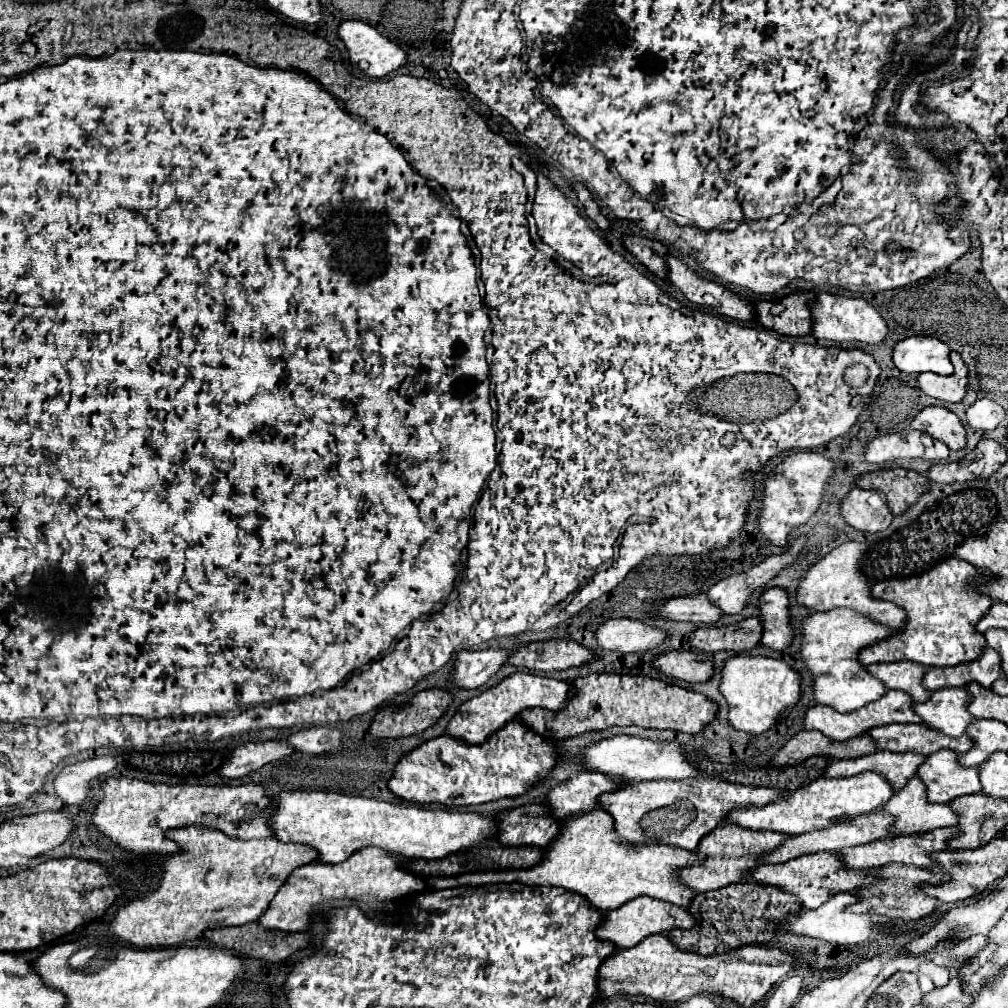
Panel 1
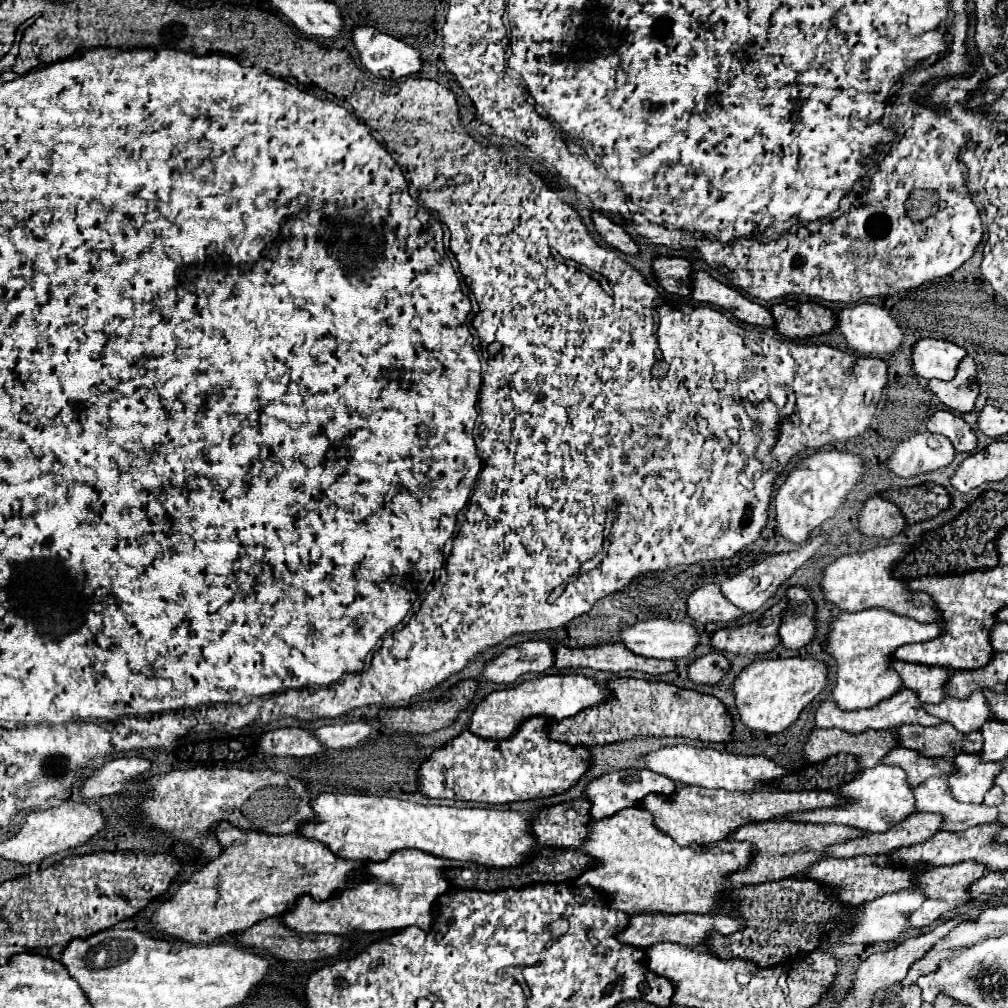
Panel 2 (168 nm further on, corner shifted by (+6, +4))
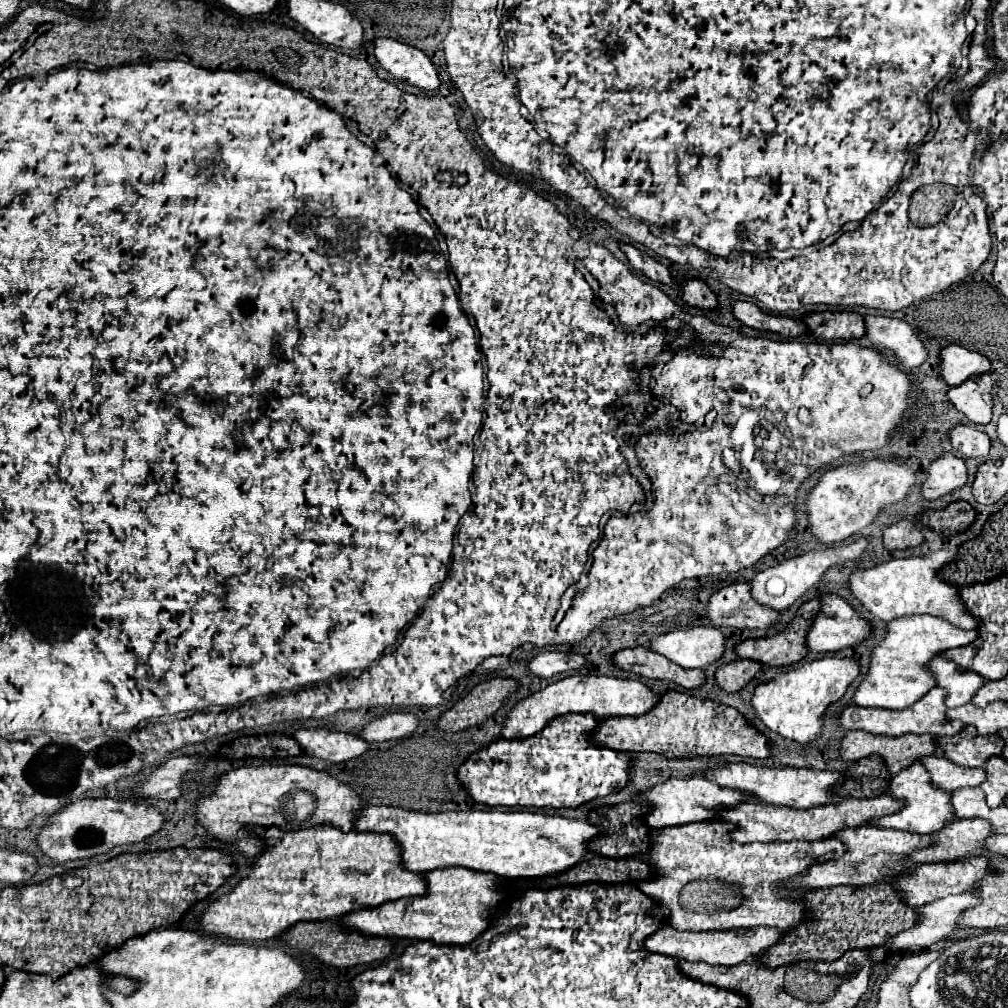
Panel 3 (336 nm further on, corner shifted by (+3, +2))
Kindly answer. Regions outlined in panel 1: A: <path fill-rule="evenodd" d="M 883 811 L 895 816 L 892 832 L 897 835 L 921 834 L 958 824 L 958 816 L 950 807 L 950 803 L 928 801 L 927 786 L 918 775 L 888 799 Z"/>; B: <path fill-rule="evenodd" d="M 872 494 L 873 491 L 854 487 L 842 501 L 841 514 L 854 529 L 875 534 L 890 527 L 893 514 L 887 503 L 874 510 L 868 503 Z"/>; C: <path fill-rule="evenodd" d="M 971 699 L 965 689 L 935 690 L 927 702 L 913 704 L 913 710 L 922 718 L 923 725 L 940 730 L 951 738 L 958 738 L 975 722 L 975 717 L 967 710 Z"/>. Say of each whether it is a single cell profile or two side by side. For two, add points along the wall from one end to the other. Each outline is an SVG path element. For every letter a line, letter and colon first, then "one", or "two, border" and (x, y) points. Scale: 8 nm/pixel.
A: one
B: one
C: one

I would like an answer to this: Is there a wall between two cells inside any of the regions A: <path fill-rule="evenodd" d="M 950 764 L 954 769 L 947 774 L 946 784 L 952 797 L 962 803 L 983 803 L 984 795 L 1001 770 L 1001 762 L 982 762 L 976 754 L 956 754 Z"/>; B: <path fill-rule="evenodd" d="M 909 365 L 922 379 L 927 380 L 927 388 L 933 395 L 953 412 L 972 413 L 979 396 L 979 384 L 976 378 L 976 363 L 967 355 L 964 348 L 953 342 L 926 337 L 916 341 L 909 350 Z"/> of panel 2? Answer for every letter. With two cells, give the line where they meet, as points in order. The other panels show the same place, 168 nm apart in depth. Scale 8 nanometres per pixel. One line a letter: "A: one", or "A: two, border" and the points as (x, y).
A: one
B: two, border (967, 355), (957, 364), (955, 373), (950, 379), (945, 380), (933, 377), (927, 381)

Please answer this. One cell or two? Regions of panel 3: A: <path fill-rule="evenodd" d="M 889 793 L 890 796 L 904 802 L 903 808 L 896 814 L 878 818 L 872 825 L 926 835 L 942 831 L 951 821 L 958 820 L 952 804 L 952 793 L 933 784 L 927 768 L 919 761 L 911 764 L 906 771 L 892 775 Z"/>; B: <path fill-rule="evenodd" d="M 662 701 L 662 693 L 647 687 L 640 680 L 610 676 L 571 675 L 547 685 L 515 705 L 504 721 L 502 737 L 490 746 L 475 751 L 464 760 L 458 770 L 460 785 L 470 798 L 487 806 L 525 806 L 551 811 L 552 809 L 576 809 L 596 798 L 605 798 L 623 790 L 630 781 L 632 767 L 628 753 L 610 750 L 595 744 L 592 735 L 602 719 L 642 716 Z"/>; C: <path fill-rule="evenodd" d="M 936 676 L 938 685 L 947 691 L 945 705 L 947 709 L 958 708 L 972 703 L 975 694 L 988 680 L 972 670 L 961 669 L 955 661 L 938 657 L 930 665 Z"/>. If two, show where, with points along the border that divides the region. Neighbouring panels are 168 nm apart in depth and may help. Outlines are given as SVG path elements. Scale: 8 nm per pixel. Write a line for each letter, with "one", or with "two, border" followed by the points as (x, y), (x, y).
A: one
B: two, border (601, 719), (591, 712), (569, 712), (552, 718), (537, 733), (528, 737), (502, 737)
C: one

